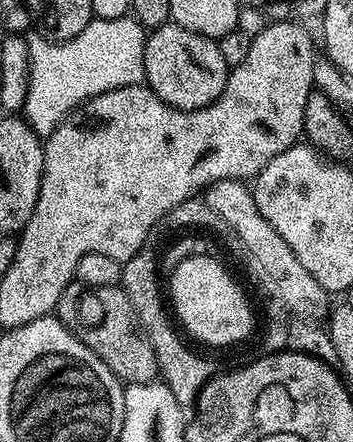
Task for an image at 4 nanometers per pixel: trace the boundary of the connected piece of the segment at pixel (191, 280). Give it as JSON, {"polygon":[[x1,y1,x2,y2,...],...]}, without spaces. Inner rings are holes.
{"polygon":[[197,254,173,267,168,294,174,297,173,313,190,334,195,334,210,346,230,346,242,342,254,326,254,314,246,294,234,283,234,278,217,262,217,257]]}

